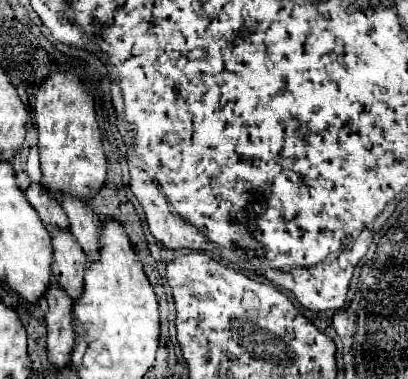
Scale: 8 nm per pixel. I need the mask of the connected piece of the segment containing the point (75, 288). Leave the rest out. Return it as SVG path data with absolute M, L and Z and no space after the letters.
M48 228L54 244L54 264L52 274L58 286L76 302L84 290L84 270L88 256L68 230Z

